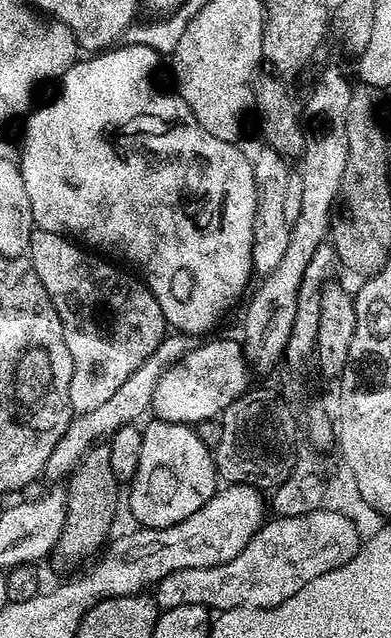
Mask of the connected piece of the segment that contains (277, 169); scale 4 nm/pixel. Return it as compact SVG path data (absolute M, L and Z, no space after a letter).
M240 138L236 142L238 150L253 167L254 179L254 215L253 215L253 245L251 247L252 268L261 275L274 271L281 262L287 245L291 226L284 214L284 202L287 194L287 183L291 173L288 162L279 153L269 148L260 138Z

